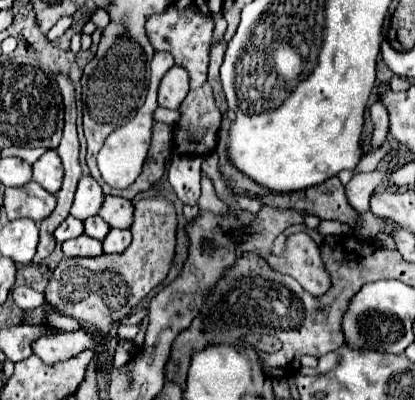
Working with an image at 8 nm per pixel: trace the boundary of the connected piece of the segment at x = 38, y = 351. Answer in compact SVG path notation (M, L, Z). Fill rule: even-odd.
M60 329L54 333L42 335L32 343L34 355L38 355L44 363L68 360L84 349L96 351L96 361L98 361L98 345L92 343L92 337L86 329L78 329L78 331Z

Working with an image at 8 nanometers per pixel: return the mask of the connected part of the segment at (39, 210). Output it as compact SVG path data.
M30 181L22 187L6 187L4 191L4 209L10 221L18 217L30 217L42 221L56 207L56 197L44 191L36 181Z

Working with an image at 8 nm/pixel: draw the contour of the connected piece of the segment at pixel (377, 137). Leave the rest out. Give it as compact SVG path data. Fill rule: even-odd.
M375 102L370 107L370 117L372 123L374 123L374 133L372 133L372 147L374 149L380 149L384 139L386 139L386 133L389 131L389 115L386 111L386 107L380 102Z

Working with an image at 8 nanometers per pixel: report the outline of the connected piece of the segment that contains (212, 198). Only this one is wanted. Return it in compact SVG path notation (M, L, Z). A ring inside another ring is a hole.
M202 173L202 195L198 199L198 207L212 211L212 213L222 213L226 209L224 203L216 197L212 181L208 181L208 175L204 175L204 173Z

